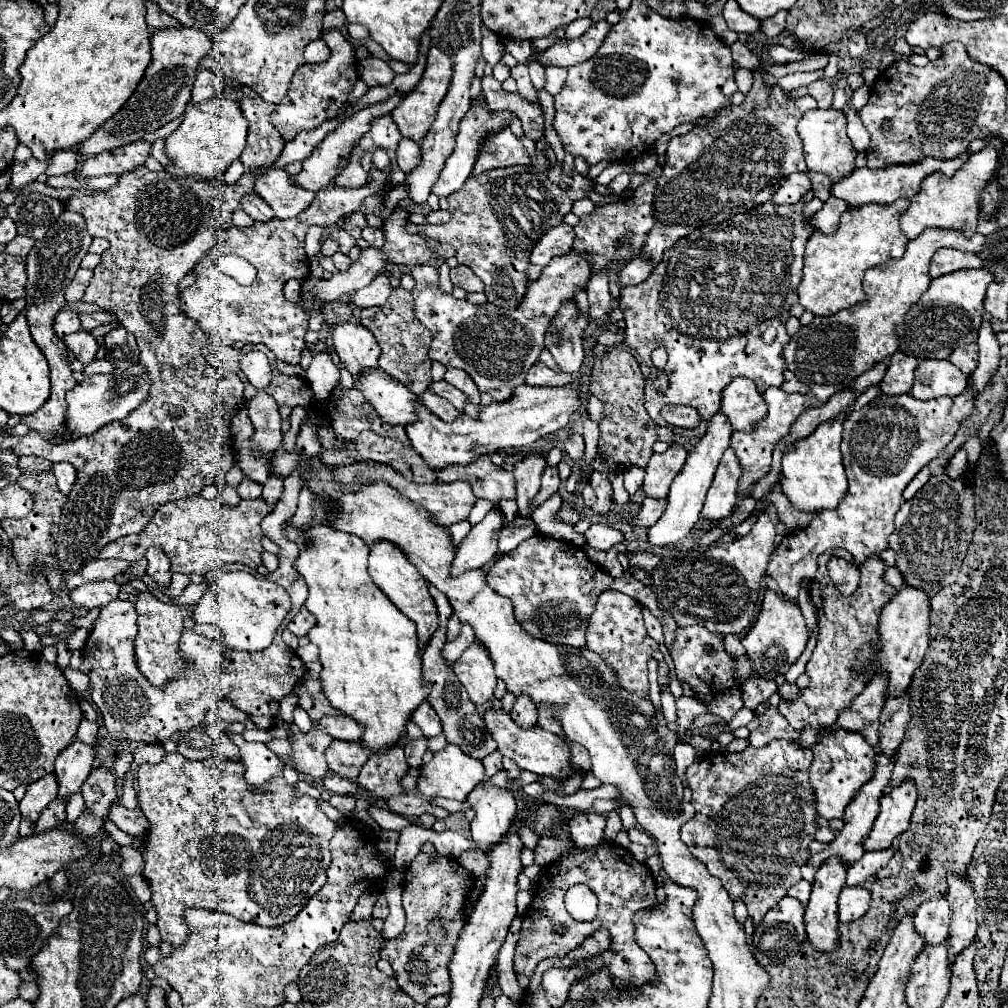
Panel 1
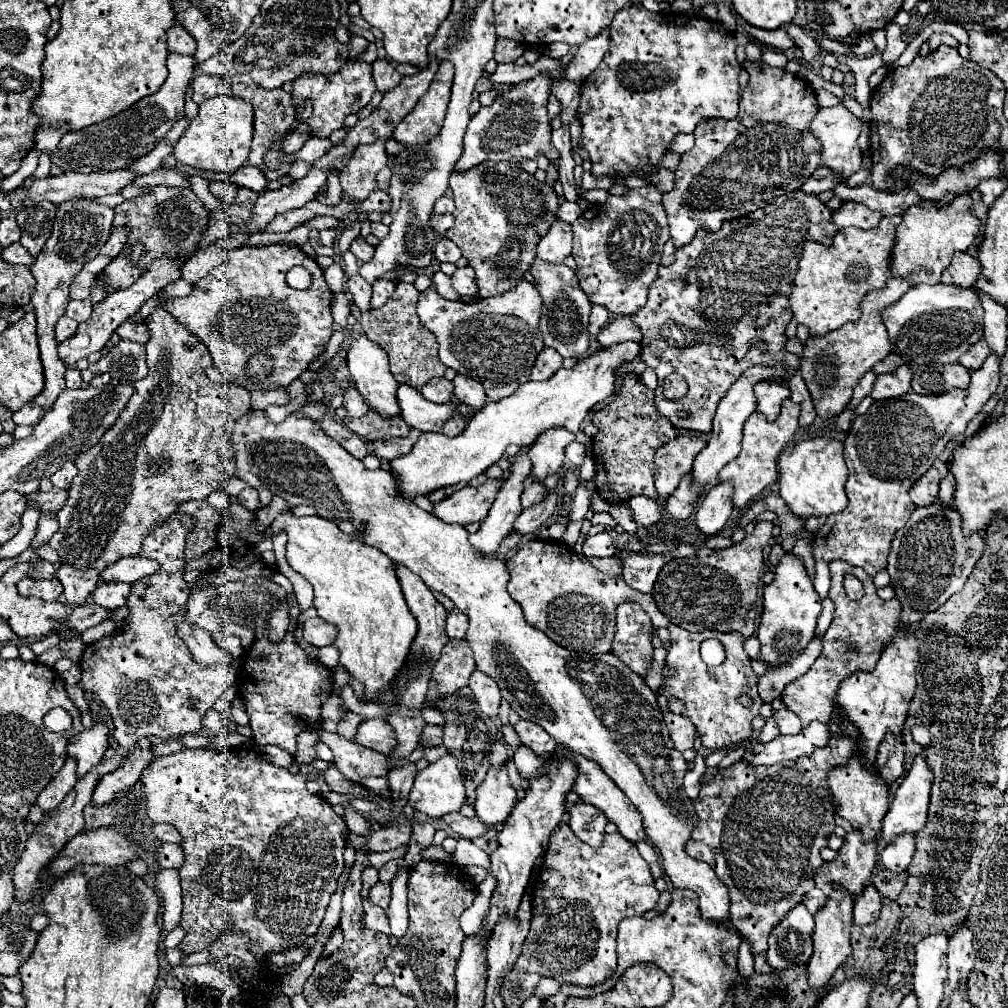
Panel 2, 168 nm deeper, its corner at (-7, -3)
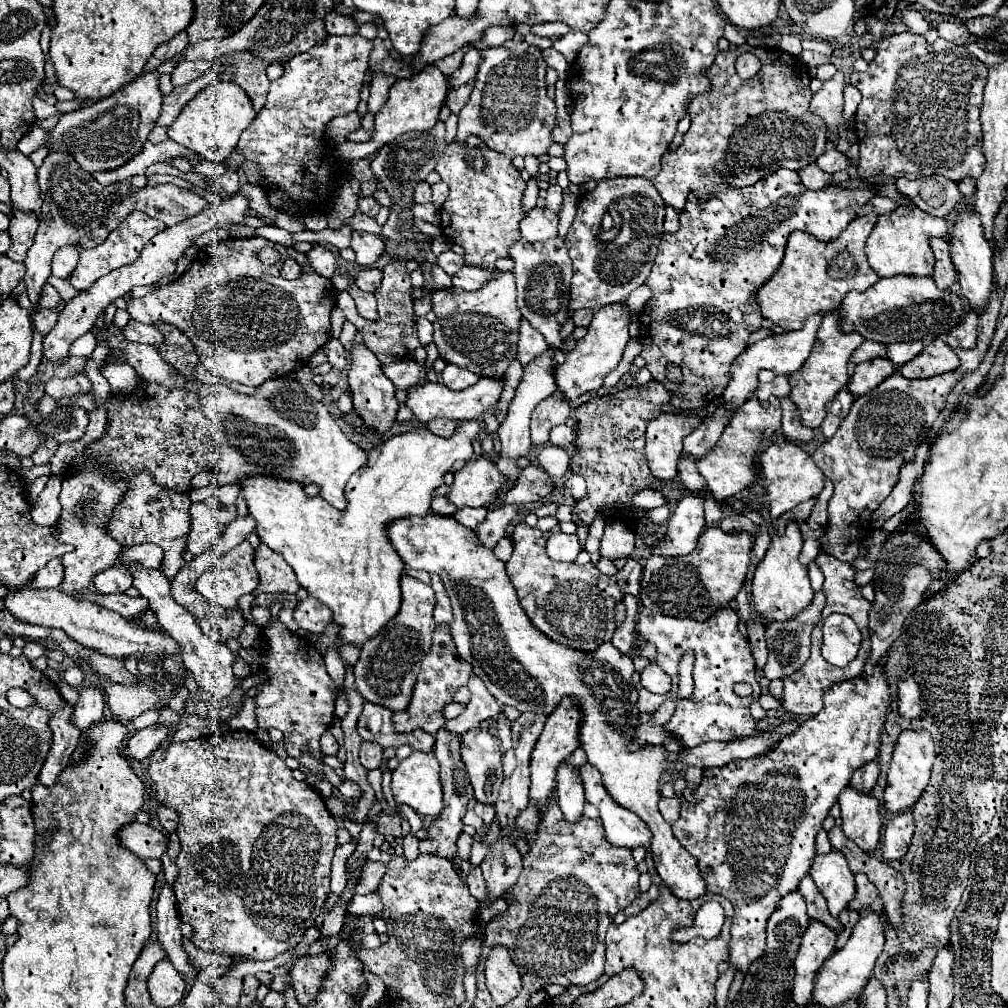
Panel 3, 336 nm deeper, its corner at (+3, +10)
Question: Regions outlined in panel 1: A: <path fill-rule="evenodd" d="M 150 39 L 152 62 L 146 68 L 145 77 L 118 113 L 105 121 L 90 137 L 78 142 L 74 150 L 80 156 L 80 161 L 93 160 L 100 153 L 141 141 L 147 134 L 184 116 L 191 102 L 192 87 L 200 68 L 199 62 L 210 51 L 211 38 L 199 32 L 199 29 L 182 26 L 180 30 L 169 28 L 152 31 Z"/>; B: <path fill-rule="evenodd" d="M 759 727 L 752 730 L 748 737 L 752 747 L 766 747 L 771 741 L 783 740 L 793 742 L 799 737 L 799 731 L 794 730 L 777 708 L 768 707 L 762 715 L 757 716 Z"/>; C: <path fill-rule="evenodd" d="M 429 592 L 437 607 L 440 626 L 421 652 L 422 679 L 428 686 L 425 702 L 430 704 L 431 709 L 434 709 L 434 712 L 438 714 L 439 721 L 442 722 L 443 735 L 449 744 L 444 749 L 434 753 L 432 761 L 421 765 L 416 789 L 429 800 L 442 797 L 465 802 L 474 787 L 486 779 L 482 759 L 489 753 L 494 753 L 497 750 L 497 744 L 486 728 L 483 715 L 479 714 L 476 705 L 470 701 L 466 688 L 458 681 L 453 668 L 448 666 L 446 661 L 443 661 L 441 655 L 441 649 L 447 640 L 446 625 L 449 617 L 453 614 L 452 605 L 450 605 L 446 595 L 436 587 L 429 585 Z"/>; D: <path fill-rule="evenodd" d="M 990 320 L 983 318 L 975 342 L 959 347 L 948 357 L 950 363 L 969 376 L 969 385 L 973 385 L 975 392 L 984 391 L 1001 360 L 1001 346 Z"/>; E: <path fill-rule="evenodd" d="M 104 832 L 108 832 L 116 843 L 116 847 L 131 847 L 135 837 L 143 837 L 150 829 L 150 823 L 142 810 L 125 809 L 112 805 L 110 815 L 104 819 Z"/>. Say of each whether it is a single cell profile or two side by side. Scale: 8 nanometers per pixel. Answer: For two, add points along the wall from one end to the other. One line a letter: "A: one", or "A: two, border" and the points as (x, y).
A: one
B: one
C: two, border (449, 744), (455, 744), (466, 755), (472, 756), (481, 762)
D: two, border (975, 342), (978, 347), (977, 362), (969, 376)
E: two, border (107, 818), (121, 829), (134, 838)

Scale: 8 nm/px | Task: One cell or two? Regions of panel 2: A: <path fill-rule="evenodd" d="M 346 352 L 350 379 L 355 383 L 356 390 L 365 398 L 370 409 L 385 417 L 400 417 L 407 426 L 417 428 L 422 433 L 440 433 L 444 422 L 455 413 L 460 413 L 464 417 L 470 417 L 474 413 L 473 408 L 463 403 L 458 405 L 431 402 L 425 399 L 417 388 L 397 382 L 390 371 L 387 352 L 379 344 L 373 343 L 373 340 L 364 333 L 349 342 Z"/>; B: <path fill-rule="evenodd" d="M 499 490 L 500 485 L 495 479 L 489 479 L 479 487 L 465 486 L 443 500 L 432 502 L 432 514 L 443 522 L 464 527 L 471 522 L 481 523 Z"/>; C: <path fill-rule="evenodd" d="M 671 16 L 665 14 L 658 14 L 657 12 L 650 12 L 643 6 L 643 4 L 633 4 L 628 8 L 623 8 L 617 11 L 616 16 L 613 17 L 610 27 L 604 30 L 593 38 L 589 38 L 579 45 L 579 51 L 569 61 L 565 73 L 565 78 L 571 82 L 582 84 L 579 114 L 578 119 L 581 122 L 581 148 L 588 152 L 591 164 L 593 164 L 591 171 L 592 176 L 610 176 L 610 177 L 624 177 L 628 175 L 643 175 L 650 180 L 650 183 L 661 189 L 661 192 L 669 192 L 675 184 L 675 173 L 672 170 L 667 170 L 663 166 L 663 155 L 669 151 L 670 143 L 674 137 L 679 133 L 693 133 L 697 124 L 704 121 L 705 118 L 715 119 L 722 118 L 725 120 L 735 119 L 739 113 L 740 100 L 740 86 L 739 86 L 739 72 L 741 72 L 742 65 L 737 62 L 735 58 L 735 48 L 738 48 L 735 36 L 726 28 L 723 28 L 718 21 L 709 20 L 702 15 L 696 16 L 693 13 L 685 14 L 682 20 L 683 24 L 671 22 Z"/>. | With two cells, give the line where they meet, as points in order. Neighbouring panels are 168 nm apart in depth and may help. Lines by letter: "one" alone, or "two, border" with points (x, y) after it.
A: two, border (399, 382), (395, 392), (399, 416)
B: one
C: two, border (610, 27), (608, 48), (596, 68), (582, 84)

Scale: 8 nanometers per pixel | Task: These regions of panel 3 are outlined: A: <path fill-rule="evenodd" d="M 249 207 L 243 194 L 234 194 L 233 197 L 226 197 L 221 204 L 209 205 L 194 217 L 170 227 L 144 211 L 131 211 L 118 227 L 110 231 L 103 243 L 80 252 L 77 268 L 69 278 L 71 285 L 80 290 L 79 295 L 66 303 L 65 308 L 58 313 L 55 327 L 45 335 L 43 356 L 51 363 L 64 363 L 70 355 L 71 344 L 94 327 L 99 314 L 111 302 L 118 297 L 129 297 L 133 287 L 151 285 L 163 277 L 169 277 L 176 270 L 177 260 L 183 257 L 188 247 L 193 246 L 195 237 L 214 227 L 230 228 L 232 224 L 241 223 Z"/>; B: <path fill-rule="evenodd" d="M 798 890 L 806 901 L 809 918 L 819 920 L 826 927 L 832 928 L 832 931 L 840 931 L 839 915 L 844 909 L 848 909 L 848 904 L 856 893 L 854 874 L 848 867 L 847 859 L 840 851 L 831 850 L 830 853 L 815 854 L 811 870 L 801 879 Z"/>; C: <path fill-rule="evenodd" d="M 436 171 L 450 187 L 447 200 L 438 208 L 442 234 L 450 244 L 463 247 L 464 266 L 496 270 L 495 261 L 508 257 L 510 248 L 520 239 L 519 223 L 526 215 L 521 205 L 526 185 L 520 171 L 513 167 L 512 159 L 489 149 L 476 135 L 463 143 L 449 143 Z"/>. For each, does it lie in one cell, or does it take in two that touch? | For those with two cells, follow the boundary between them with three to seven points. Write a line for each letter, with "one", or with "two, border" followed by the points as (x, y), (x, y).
A: two, border (166, 228), (155, 234), (129, 264), (103, 274), (80, 291)
B: two, border (808, 874), (824, 898), (826, 909), (837, 919)
C: one

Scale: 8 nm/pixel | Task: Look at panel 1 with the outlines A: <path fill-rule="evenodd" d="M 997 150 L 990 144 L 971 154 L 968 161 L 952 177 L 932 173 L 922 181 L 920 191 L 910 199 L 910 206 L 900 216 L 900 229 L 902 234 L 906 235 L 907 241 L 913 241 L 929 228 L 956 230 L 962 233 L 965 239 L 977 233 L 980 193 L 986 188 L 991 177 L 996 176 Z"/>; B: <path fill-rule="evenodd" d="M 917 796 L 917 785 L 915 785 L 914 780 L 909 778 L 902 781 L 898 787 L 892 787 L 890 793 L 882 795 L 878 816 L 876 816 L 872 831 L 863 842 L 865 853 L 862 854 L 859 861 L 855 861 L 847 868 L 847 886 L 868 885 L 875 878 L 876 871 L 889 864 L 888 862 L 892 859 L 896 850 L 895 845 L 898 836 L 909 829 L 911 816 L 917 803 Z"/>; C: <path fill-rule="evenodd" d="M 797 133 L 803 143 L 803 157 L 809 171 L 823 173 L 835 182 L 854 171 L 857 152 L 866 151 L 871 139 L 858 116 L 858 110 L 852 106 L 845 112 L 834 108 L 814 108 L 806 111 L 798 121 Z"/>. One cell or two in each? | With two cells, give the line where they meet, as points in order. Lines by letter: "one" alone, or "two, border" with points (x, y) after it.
A: one
B: two, border (894, 847), (890, 846), (884, 849), (865, 851)
C: two, border (845, 112), (846, 134), (856, 152)

